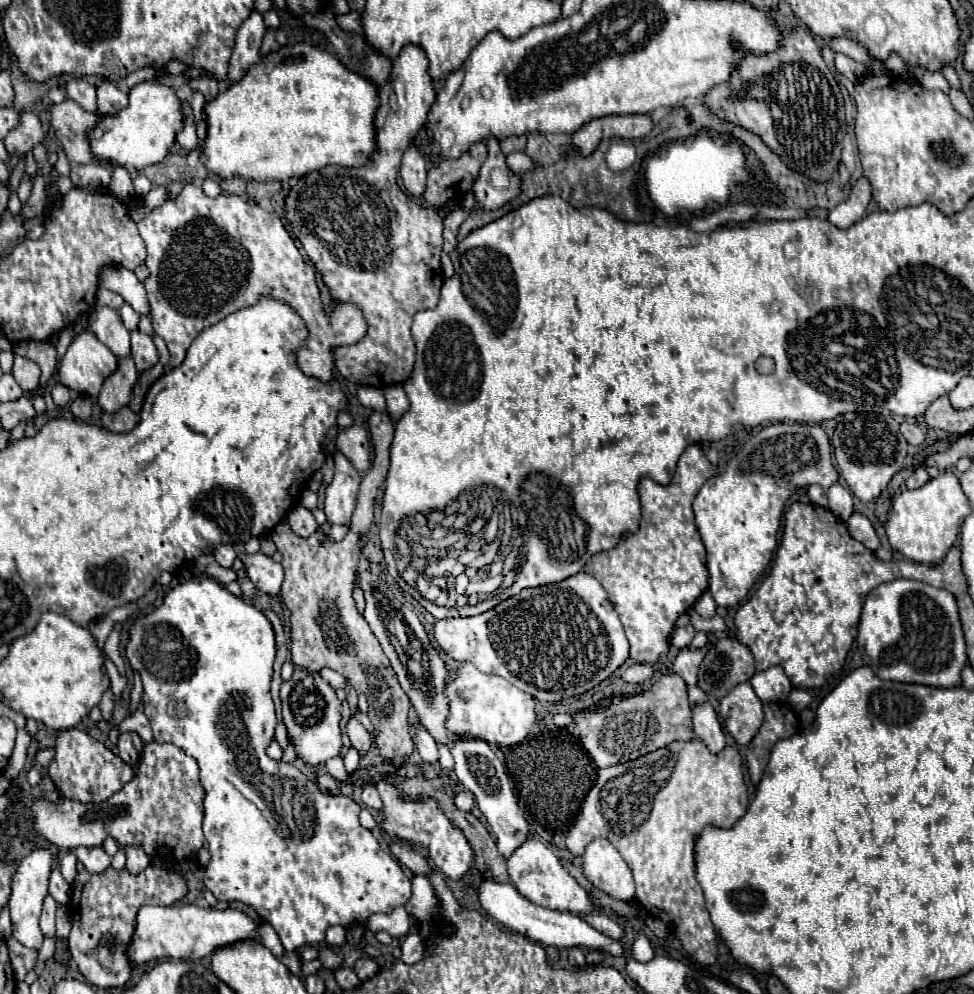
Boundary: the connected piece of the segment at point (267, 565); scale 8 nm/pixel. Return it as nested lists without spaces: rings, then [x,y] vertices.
[[[259,552],[253,556],[245,554],[243,564],[245,564],[247,576],[257,586],[259,592],[269,594],[269,596],[279,594],[281,582],[283,582],[283,568],[279,562],[275,562],[271,556],[265,556]]]

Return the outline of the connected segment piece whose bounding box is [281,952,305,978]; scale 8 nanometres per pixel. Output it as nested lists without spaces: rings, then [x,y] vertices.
[[[285,952],[285,954],[281,956],[281,962],[283,962],[293,974],[297,974],[299,978],[305,978],[303,972],[301,972],[301,956],[299,956],[299,952]]]

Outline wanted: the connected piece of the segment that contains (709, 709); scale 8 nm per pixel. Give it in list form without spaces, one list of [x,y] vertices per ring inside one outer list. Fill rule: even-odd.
[[[711,702],[693,706],[693,730],[699,740],[703,740],[711,752],[721,752],[725,748],[725,734],[719,724],[719,716]]]

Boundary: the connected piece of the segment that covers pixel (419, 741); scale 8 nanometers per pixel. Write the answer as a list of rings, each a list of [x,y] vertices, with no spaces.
[[[415,726],[417,732],[415,732],[415,746],[417,746],[417,752],[421,754],[423,762],[427,764],[435,764],[439,760],[439,748],[437,748],[437,742],[431,738],[431,734],[425,732],[423,726]]]

